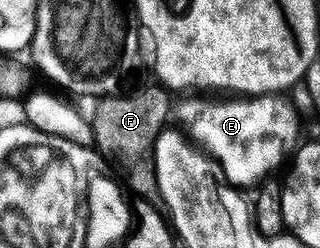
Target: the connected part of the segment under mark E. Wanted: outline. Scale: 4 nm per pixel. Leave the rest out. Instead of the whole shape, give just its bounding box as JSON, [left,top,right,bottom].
[176,94,299,190]

